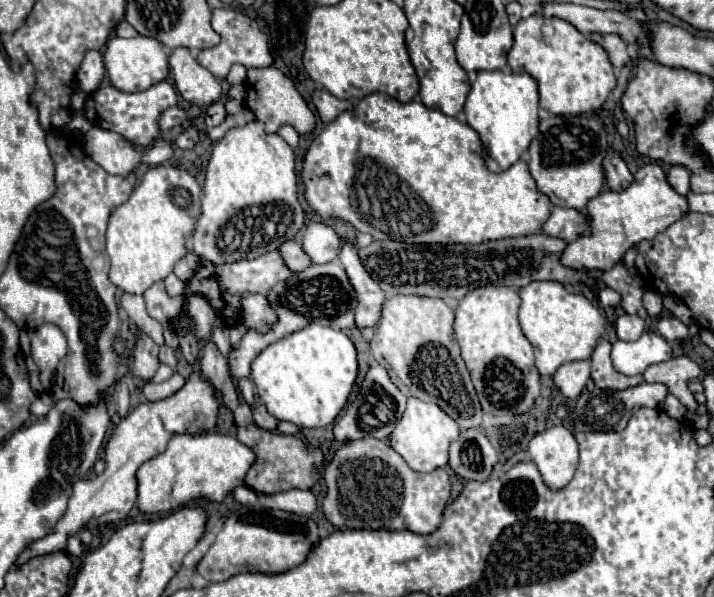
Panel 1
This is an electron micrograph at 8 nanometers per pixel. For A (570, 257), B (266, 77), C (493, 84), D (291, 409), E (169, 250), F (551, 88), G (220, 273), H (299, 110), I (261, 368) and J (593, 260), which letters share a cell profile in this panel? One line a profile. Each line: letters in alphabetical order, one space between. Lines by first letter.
A J
B H
C
D I
E
F
G

